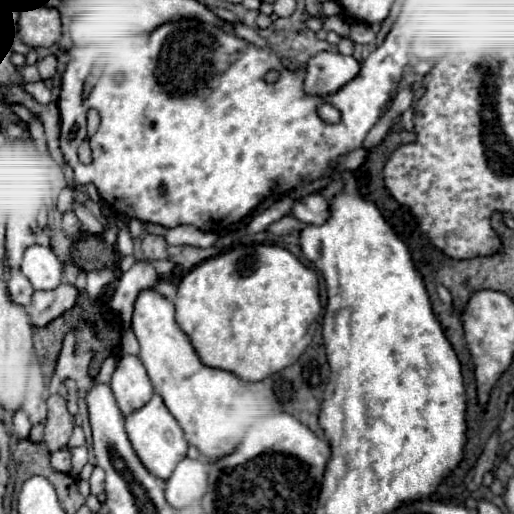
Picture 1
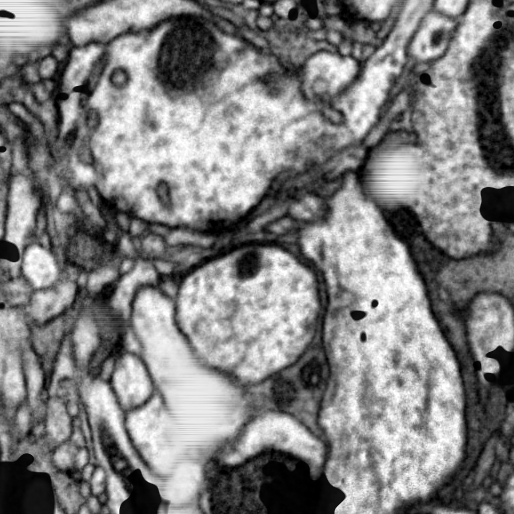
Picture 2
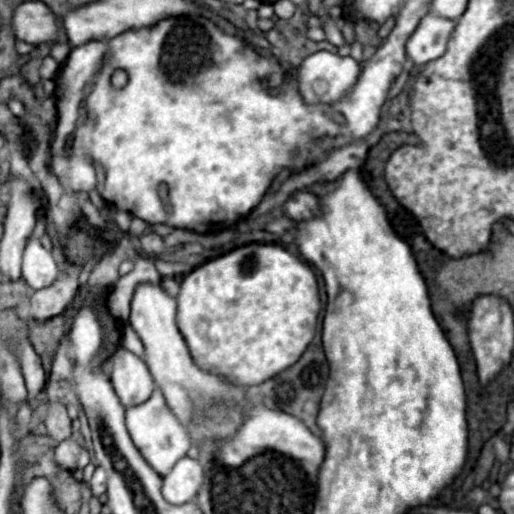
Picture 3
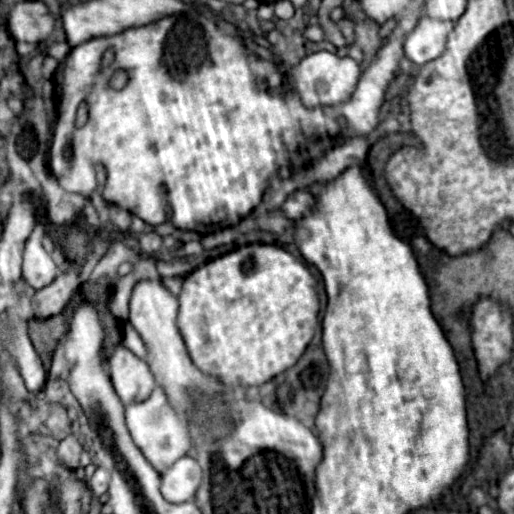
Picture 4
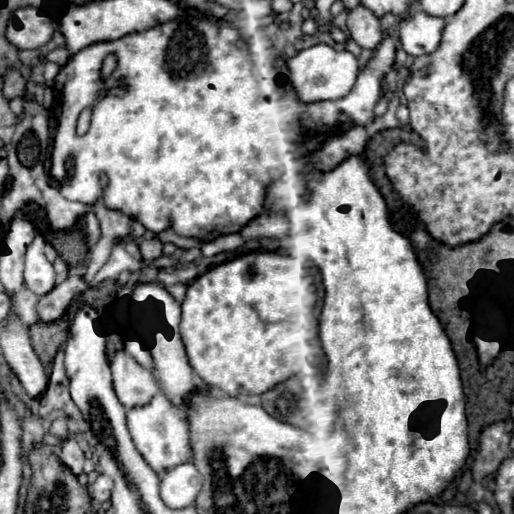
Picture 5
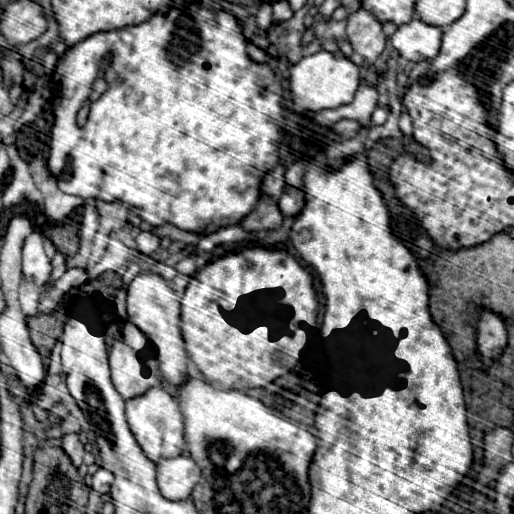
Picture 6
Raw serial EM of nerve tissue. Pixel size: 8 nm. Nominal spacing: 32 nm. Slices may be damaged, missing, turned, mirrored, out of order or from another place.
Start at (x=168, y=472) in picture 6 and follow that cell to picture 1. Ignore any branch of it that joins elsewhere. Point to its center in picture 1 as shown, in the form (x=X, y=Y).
(x=189, y=482)

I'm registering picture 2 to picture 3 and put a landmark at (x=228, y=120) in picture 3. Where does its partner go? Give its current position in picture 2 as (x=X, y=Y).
(x=228, y=120)

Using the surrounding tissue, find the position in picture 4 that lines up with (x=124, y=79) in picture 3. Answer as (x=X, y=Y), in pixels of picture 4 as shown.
(x=124, y=79)

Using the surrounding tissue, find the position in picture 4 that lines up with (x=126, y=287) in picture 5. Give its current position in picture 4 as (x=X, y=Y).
(x=124, y=280)

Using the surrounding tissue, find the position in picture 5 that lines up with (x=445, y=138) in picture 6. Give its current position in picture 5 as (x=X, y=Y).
(x=443, y=131)

